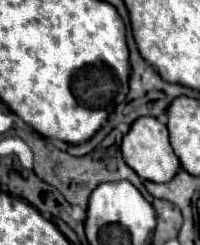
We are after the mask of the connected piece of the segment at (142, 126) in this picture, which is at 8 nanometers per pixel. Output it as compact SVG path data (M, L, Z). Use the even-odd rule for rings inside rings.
M143 117L137 119L129 133L123 137L121 143L121 153L123 153L123 161L143 179L143 181L155 181L155 183L165 183L169 179L173 179L173 175L177 173L177 169L181 167L171 141L169 141L169 131L167 125L163 125L159 119L151 119L151 117Z

